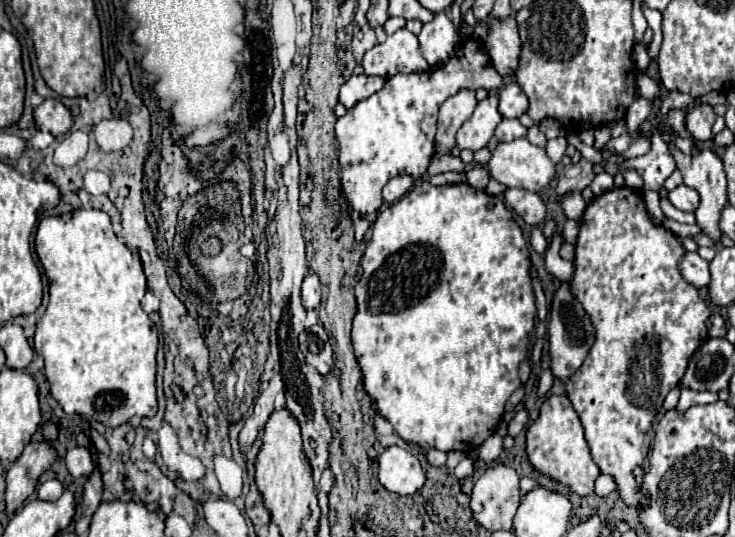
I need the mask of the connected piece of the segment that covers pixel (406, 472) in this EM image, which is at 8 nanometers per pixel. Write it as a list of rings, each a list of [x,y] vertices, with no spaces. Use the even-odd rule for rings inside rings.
[[[391,446],[379,456],[379,482],[399,496],[415,494],[425,484],[425,472],[419,460],[405,448]]]

